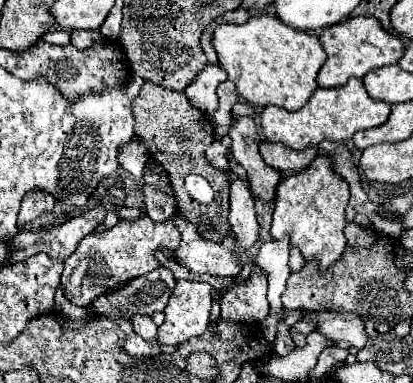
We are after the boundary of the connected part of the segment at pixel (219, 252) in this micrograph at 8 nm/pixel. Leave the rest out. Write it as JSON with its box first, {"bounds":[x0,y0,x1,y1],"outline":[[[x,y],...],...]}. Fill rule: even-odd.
{"bounds":[174,217,242,277],"outline":[[[174,217],[176,227],[182,233],[180,247],[176,251],[176,263],[186,267],[190,273],[214,275],[214,277],[238,277],[242,263],[236,251],[200,239],[198,231],[184,219]]]}

